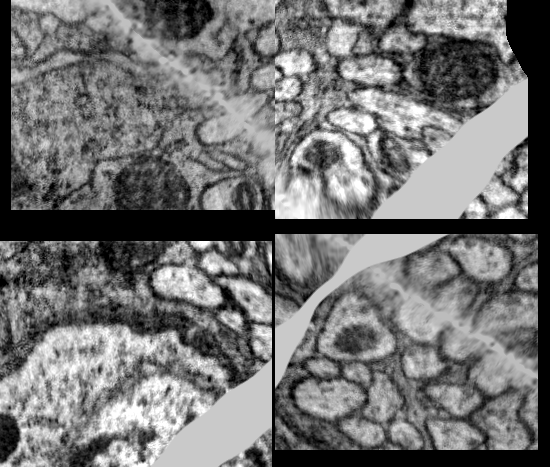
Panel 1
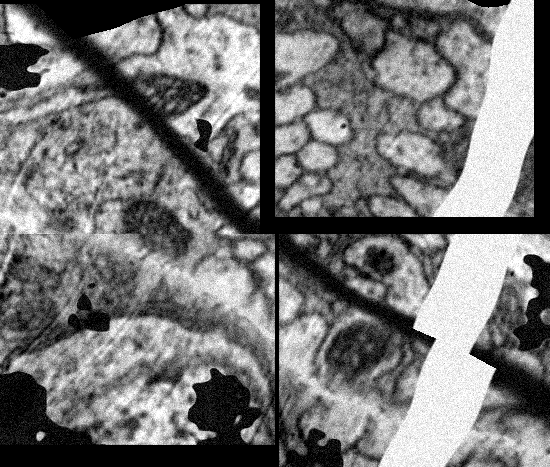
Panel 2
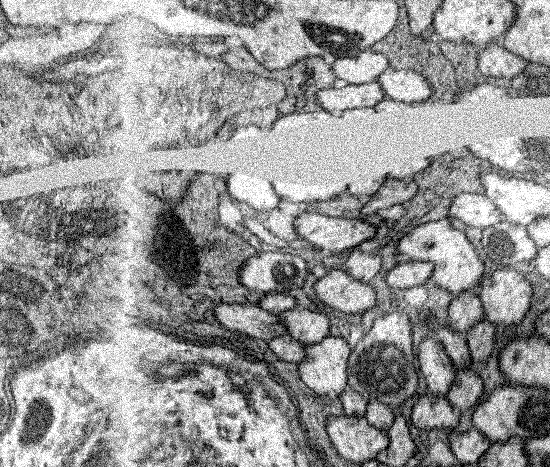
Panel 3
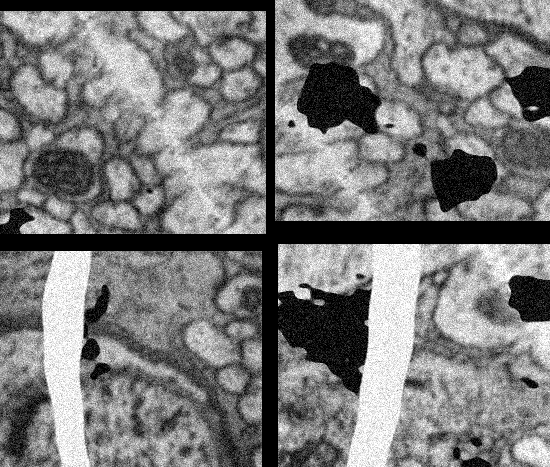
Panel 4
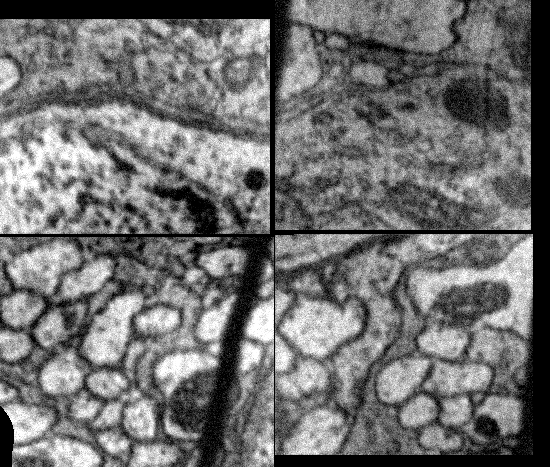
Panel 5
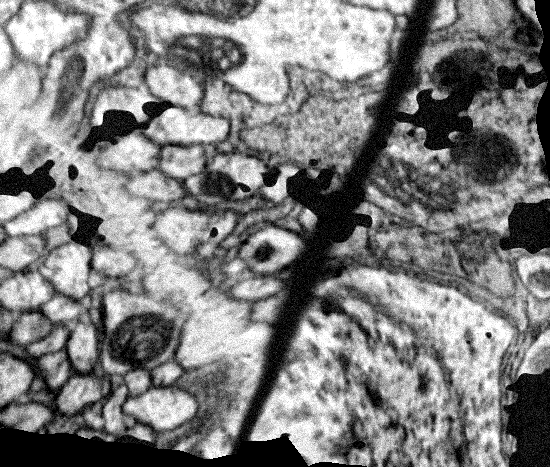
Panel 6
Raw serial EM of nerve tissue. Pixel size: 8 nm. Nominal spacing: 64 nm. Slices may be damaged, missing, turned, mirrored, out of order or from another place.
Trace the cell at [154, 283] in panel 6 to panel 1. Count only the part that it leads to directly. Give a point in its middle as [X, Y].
[289, 246]

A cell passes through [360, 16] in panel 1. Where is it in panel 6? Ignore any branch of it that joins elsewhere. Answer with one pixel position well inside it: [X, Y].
[35, 31]

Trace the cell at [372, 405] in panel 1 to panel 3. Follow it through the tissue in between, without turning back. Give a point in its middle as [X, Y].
[401, 447]

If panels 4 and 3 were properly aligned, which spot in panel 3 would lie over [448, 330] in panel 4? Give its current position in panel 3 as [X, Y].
[168, 21]

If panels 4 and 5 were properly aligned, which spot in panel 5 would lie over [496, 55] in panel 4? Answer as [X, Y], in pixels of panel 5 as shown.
[289, 300]

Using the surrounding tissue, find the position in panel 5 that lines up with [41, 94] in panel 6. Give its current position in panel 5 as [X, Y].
[327, 383]

